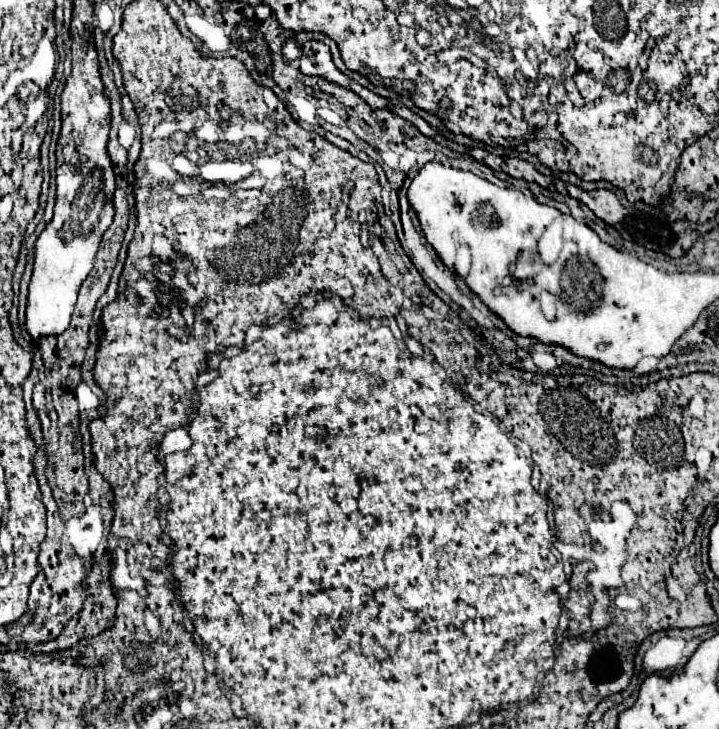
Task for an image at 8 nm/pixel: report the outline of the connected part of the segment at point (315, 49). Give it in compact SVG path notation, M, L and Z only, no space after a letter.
M306 41L302 45L304 53L300 57L300 71L304 75L316 75L316 77L322 77L326 81L332 81L332 83L338 83L346 89L352 89L356 95L360 95L366 103L370 103L372 107L392 107L390 105L390 99L386 97L380 97L380 95L374 95L370 93L368 89L364 89L362 85L358 85L356 81L352 81L348 75L344 75L332 61L332 55L330 55L330 47L320 43L320 41Z

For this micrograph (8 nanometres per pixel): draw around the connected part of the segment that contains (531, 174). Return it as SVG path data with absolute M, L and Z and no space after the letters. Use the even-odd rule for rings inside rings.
M506 157L506 159L510 159L510 173L508 173L508 175L512 175L512 177L516 177L516 179L536 181L538 185L546 187L546 175L538 173L532 163L528 163L528 161L524 161L524 159L516 159L516 157Z

